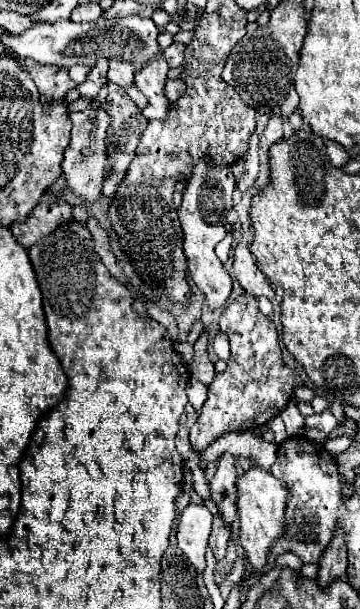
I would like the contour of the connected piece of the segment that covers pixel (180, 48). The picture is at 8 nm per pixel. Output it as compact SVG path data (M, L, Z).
M172 42L162 54L170 68L180 68L184 64L184 44L180 42Z

